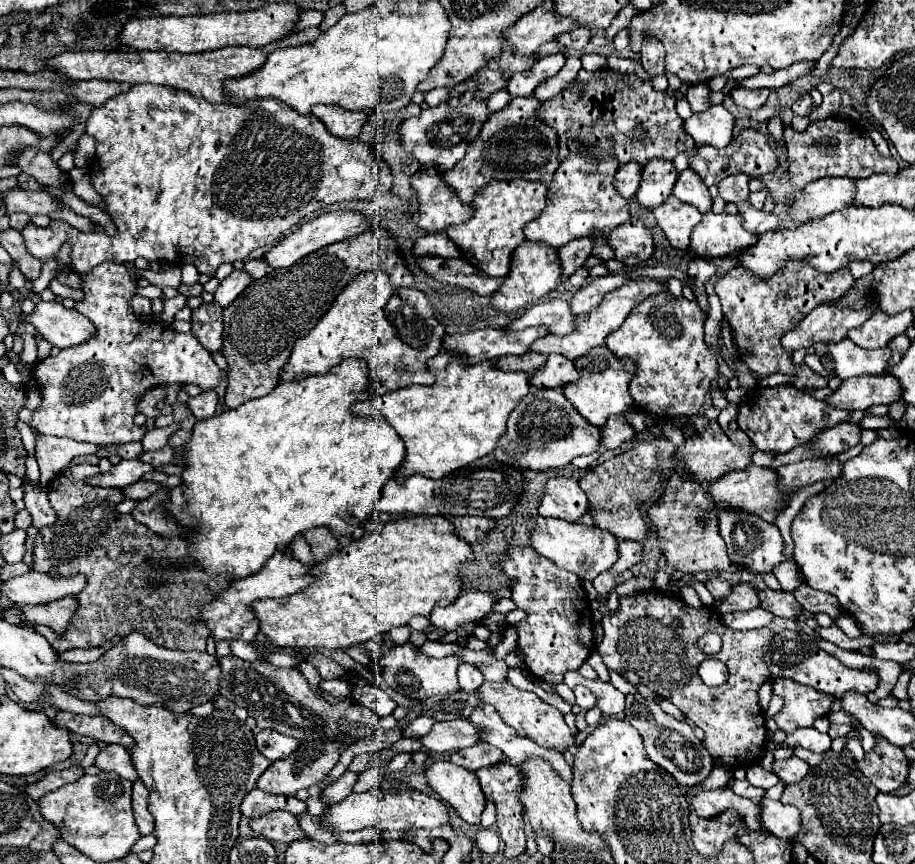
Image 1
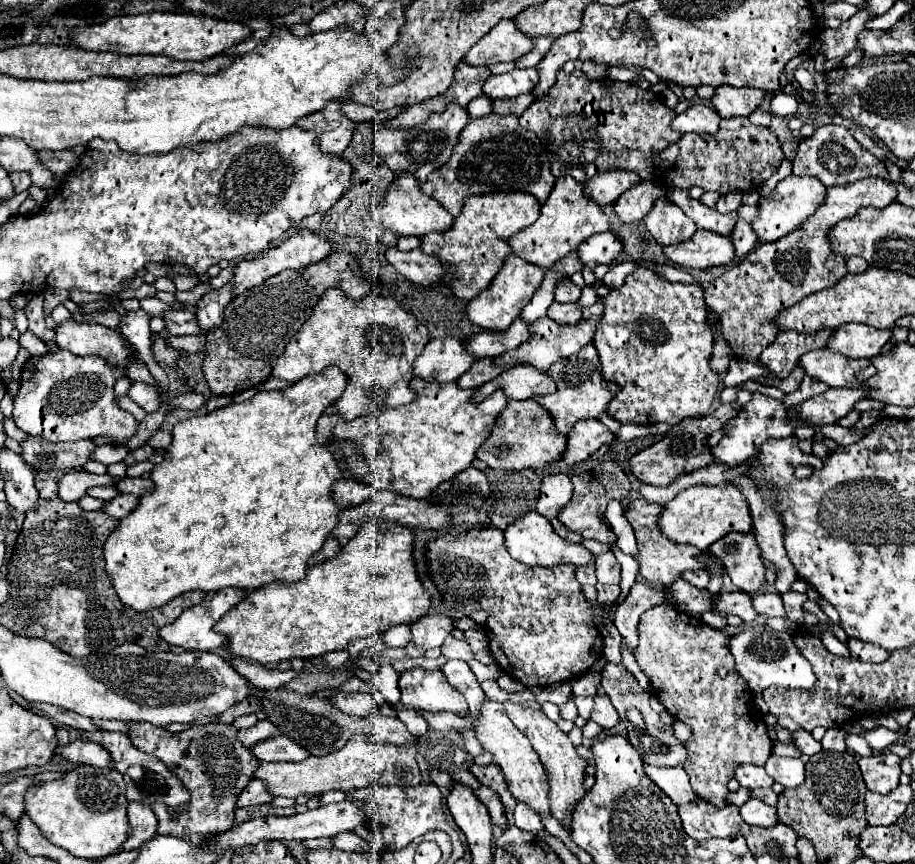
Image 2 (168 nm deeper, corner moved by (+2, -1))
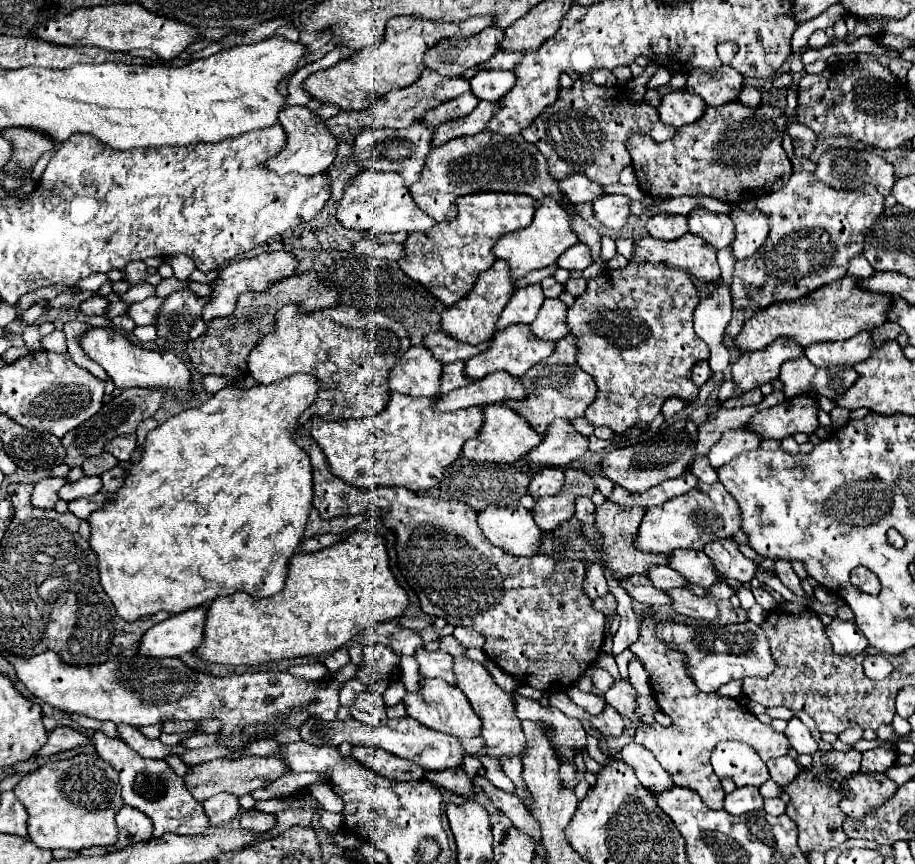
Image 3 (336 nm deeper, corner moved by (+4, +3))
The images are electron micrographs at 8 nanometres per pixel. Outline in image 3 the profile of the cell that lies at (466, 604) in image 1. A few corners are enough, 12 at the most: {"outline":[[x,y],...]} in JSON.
{"outline":[[414,630],[390,636],[390,648],[400,656],[414,656],[422,638]]}

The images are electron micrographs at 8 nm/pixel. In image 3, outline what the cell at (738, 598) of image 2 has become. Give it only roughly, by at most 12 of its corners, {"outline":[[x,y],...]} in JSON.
{"outline":[[668,588],[672,610],[682,616],[714,620],[710,596],[698,598],[686,588]]}

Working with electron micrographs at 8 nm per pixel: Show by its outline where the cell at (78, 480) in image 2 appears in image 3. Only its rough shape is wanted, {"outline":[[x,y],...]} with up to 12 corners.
{"outline":[[42,478],[34,484],[32,506],[52,510],[64,478]]}

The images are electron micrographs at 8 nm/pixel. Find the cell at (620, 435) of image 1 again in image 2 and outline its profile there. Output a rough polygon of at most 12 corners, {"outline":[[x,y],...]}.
{"outline":[[596,418],[580,420],[562,456],[576,464],[614,434]]}

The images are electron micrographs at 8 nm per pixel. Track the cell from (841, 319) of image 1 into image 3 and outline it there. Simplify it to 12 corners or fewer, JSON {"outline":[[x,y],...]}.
{"outline":[[776,340],[762,352],[742,354],[732,380],[742,396],[778,378],[782,362],[802,356],[790,340]]}

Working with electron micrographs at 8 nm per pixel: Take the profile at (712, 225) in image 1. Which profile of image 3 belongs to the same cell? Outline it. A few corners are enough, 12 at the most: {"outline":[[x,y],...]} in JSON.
{"outline":[[690,234],[634,242],[634,264],[660,262],[720,282],[716,250]]}

